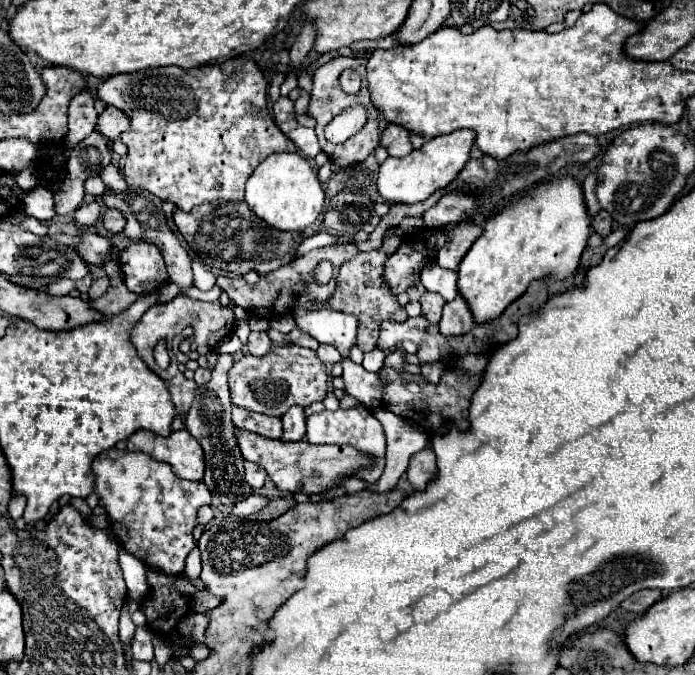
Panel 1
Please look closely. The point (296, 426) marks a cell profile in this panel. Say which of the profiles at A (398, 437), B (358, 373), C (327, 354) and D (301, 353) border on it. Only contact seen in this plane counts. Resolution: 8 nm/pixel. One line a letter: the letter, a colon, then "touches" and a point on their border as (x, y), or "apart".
A: apart
B: apart
C: apart
D: touches (290, 408)

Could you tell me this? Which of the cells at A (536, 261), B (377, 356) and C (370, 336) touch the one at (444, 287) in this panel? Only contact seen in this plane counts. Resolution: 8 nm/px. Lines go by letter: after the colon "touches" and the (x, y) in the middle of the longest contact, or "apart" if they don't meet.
A: touches (456, 282)
B: apart
C: apart

